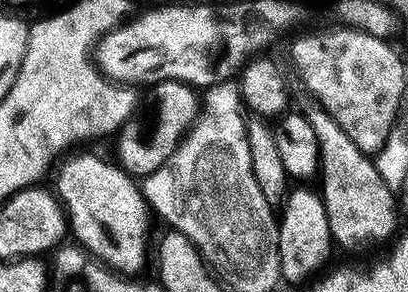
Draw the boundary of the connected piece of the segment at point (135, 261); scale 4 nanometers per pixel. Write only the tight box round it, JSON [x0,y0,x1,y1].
[55,155,151,276]

